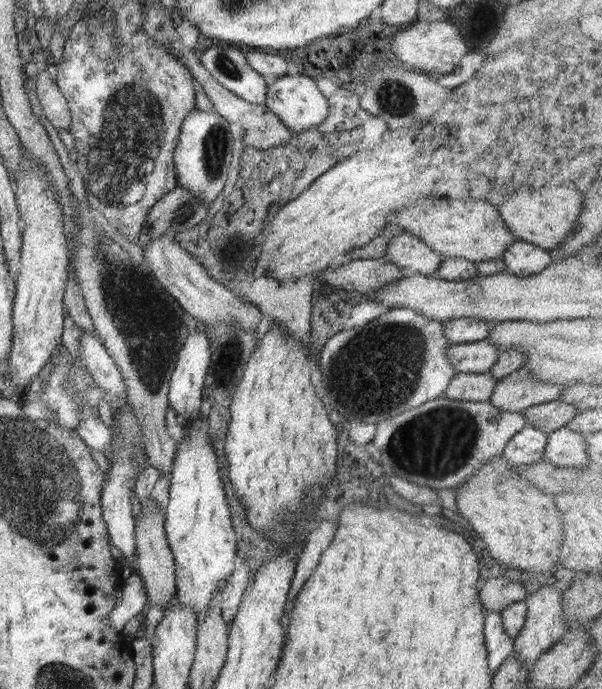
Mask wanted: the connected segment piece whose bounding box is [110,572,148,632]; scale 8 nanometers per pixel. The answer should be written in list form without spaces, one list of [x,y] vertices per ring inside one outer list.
[[[136,573],[121,581],[122,600],[110,611],[110,624],[113,629],[121,632],[130,618],[147,609],[147,594],[142,578]]]

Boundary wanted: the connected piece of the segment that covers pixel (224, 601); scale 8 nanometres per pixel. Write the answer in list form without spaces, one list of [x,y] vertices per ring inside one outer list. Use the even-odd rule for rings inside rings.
[[[237,555],[234,573],[228,577],[228,581],[224,584],[224,588],[219,594],[220,602],[218,602],[222,607],[222,617],[228,625],[228,630],[230,630],[230,625],[232,625],[234,615],[238,611],[238,605],[242,601],[242,595],[244,595],[244,590],[250,578],[251,574],[247,560],[244,556]]]

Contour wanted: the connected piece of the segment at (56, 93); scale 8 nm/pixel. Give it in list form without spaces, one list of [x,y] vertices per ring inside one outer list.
[[[48,71],[38,73],[31,81],[33,99],[38,100],[43,114],[54,128],[65,128],[68,131],[72,117],[66,97],[51,80]]]

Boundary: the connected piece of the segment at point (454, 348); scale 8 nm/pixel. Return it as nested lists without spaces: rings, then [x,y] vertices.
[[[484,339],[466,344],[451,344],[446,350],[446,357],[454,365],[456,373],[482,374],[490,373],[500,353],[498,345]]]

